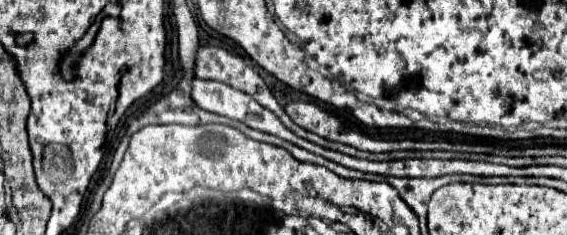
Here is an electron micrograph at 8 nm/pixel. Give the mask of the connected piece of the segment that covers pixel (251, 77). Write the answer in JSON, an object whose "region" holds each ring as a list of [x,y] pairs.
{"region":[[[202,44],[200,51],[198,51],[198,59],[196,59],[196,77],[198,77],[198,79],[224,81],[226,85],[232,85],[234,89],[240,89],[240,91],[252,95],[262,107],[270,109],[270,111],[272,111],[272,113],[274,113],[290,131],[294,131],[294,133],[300,135],[302,139],[308,139],[308,141],[312,141],[312,143],[318,143],[318,145],[322,145],[322,147],[328,147],[328,149],[336,149],[336,151],[340,151],[340,153],[348,153],[348,155],[352,155],[352,157],[362,157],[362,159],[372,159],[372,161],[390,161],[390,153],[366,153],[366,151],[354,149],[354,147],[350,147],[350,145],[342,145],[342,143],[328,141],[328,139],[324,139],[324,137],[320,137],[320,135],[314,135],[314,133],[308,133],[306,129],[302,129],[300,125],[296,125],[296,123],[284,113],[284,109],[278,105],[278,101],[274,99],[272,91],[270,91],[268,85],[264,83],[264,79],[260,77],[254,67],[248,65],[249,63],[245,58],[236,53],[230,53],[225,47],[220,45]]]}

